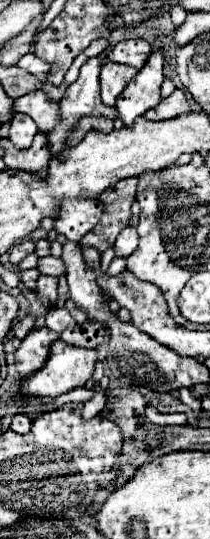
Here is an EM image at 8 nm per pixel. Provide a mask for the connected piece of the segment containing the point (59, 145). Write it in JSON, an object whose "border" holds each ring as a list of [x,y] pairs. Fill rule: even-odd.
{"border":[[[92,57],[88,59],[82,67],[80,67],[80,77],[66,89],[64,97],[60,99],[60,123],[48,131],[46,135],[46,143],[48,143],[48,149],[50,149],[50,157],[52,159],[60,159],[62,157],[62,151],[68,147],[66,145],[66,139],[70,137],[70,133],[76,129],[78,121],[82,117],[88,117],[88,115],[94,115],[94,117],[106,117],[106,119],[118,119],[118,111],[116,107],[108,107],[108,105],[102,105],[100,101],[100,83],[98,83],[98,75],[100,75],[100,67],[102,67],[102,59],[100,57]]]}

